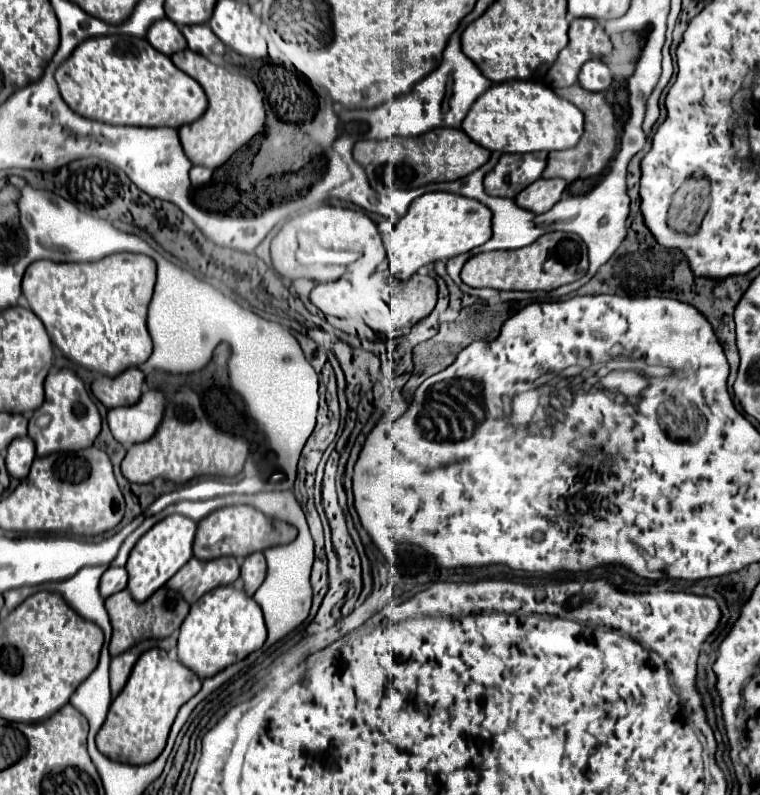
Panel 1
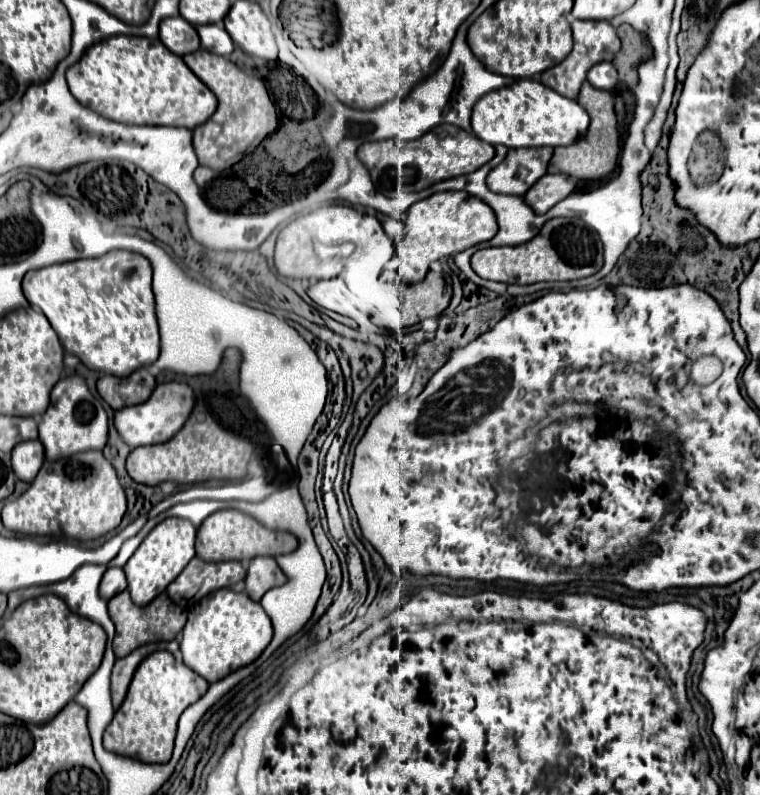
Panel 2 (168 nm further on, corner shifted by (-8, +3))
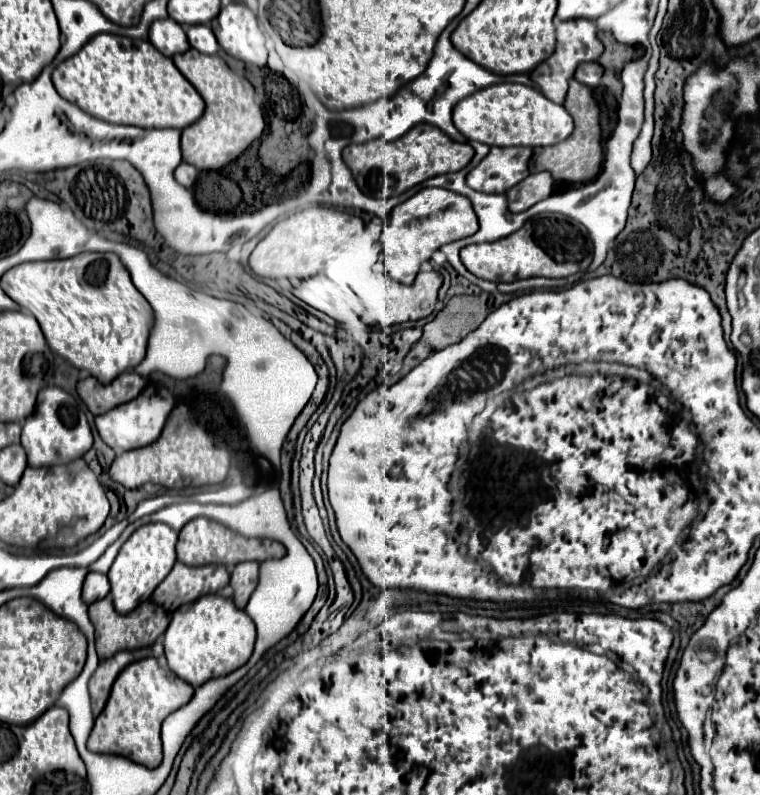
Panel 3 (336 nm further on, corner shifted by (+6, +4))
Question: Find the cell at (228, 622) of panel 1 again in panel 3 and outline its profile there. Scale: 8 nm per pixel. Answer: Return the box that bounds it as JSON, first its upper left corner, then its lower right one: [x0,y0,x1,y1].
[165,594,255,688]

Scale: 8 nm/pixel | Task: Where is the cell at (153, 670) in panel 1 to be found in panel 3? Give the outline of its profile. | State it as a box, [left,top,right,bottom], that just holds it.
[87,658,193,768]

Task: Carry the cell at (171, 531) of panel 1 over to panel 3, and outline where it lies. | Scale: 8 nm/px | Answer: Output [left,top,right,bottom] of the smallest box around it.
[107,524,177,614]

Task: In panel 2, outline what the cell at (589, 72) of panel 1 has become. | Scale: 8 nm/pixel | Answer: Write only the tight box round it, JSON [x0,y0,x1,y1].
[587,61,617,89]

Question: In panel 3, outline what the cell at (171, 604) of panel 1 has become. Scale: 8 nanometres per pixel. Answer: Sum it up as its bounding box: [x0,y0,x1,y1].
[89,596,171,660]

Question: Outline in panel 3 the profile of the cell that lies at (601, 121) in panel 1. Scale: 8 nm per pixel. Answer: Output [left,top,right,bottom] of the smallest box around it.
[531,78,603,182]

